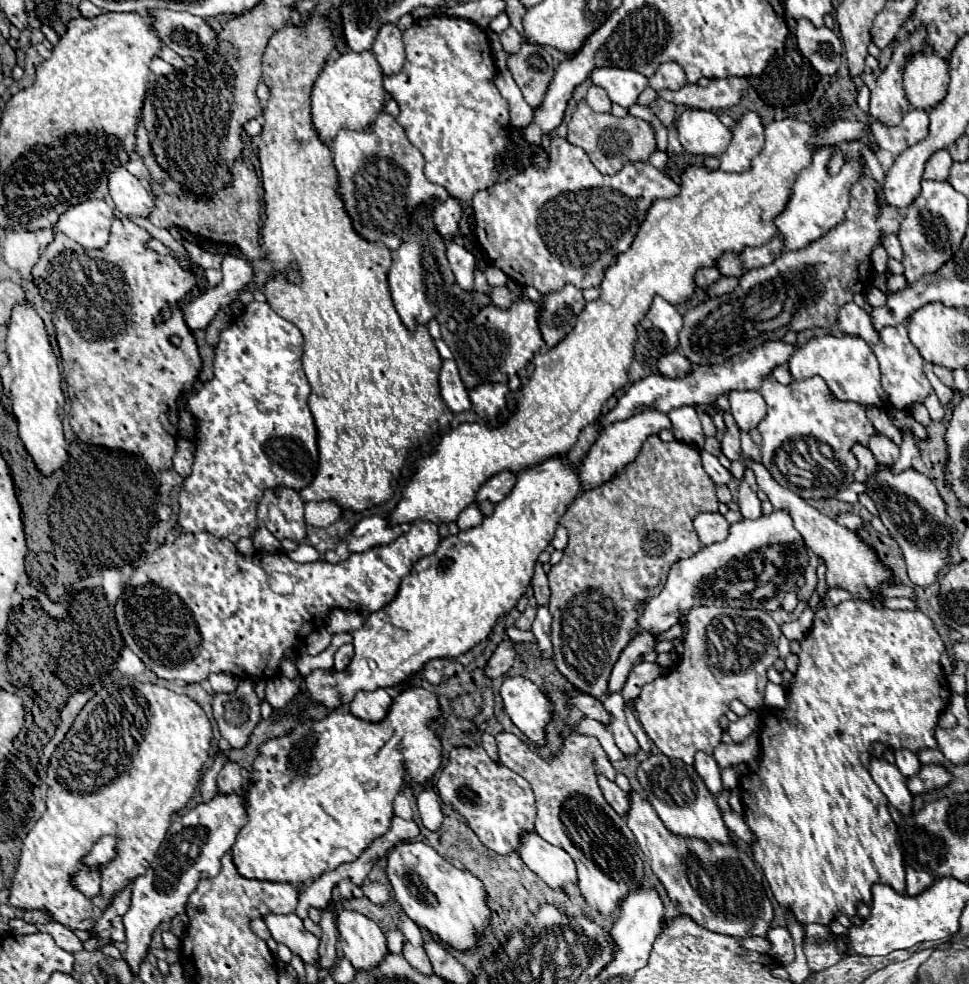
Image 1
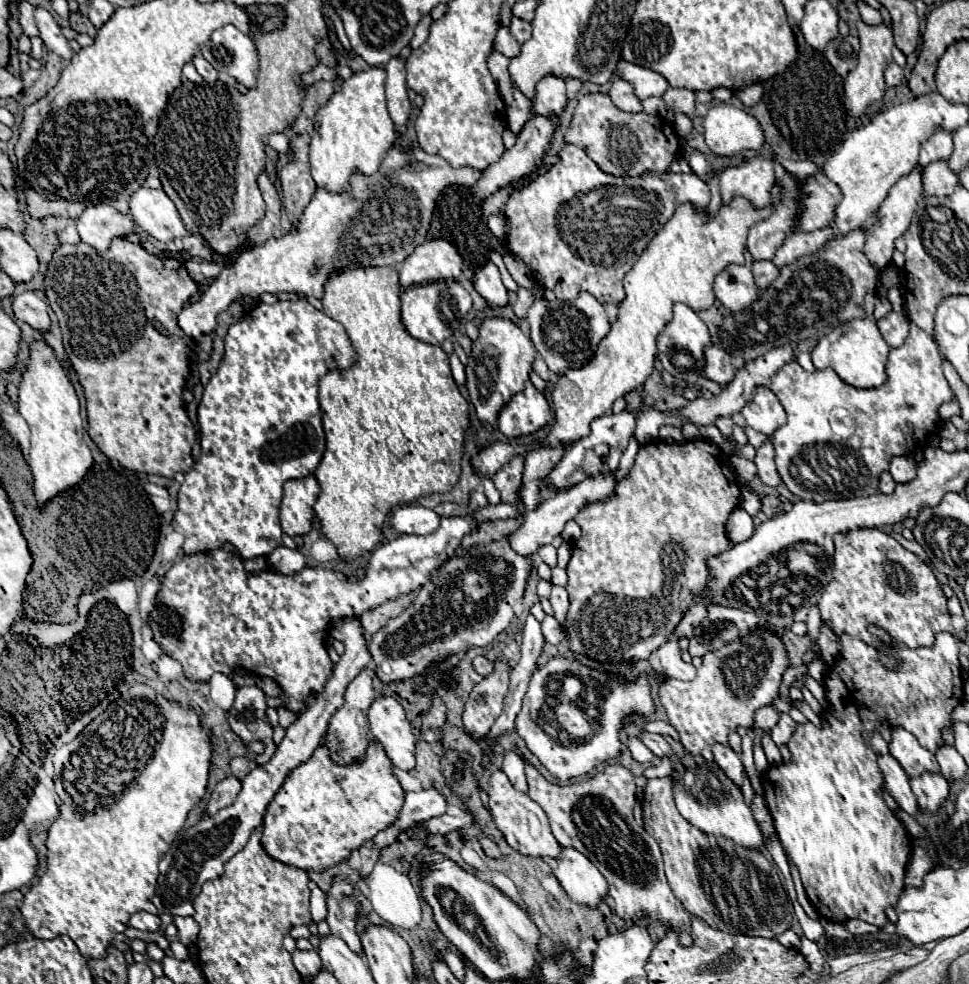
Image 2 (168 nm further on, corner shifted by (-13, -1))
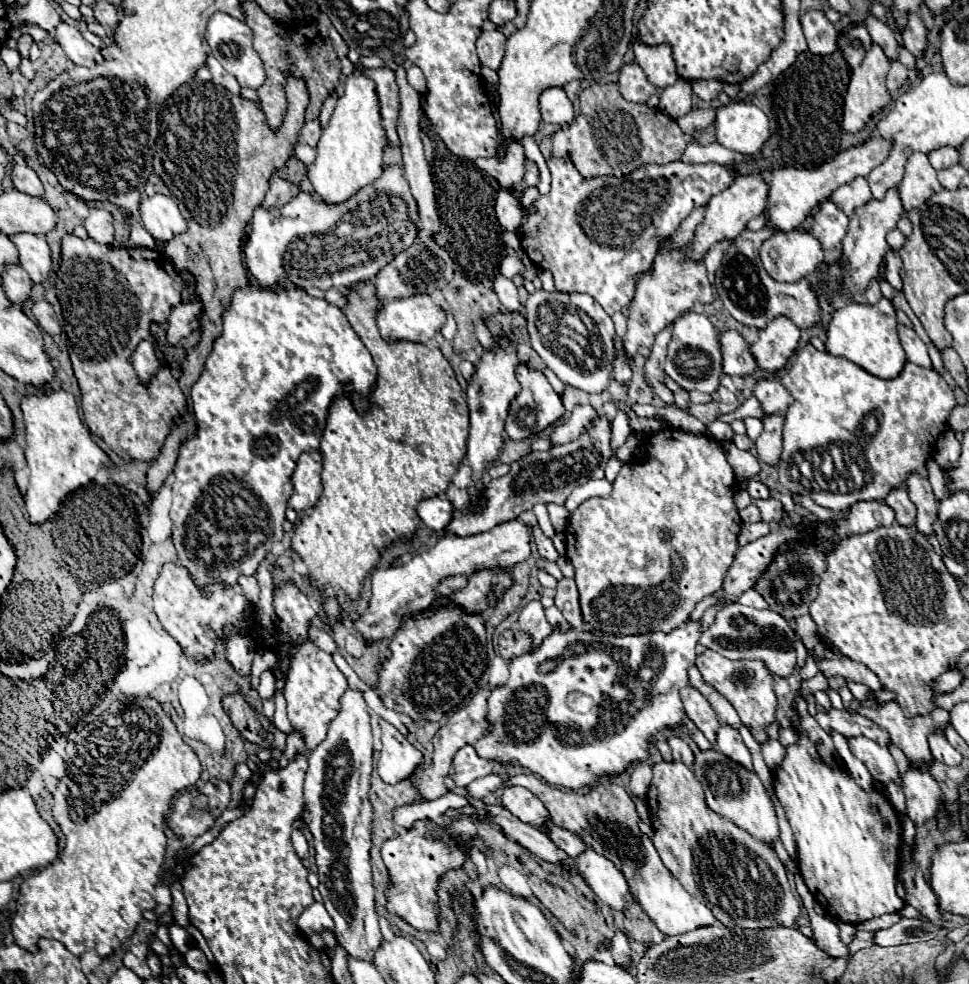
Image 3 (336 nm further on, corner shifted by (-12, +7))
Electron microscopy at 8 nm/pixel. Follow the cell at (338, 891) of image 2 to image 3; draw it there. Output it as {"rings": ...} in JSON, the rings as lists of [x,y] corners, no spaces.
{"rings":[[[348,688],[340,698],[340,712],[328,728],[326,740],[320,742],[308,756],[308,772],[304,784],[304,818],[308,818],[308,830],[314,836],[316,848],[316,864],[320,878],[320,894],[324,898],[324,906],[334,920],[334,934],[338,944],[346,948],[348,954],[360,960],[372,960],[374,950],[382,942],[382,934],[378,928],[378,914],[374,908],[374,886],[370,872],[370,826],[372,826],[372,804],[368,800],[370,790],[370,774],[372,774],[372,730],[370,730],[370,714],[360,690]]]}

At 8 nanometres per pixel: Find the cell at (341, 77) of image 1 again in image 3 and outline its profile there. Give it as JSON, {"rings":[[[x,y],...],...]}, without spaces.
{"rings":[[[354,72],[352,76],[346,78],[344,84],[344,94],[338,98],[334,114],[328,122],[328,126],[322,130],[320,142],[316,146],[316,160],[308,164],[308,180],[314,186],[314,194],[326,202],[344,202],[352,194],[356,194],[362,186],[372,184],[380,174],[382,174],[382,154],[386,148],[386,130],[382,126],[382,116],[380,116],[380,100],[376,92],[376,82],[362,72]]]}

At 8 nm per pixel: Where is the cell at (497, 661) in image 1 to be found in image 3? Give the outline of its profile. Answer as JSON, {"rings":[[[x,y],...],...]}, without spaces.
{"rings":[[[486,686],[486,688],[478,688],[472,698],[460,706],[460,710],[452,712],[448,724],[444,724],[436,736],[434,736],[434,754],[432,754],[432,766],[424,770],[424,774],[428,776],[428,780],[418,780],[418,788],[420,788],[420,796],[426,798],[426,800],[434,800],[434,798],[440,798],[444,796],[448,790],[444,786],[444,778],[448,776],[448,770],[450,770],[450,764],[452,764],[452,758],[454,754],[464,746],[464,744],[474,744],[478,742],[480,738],[488,736],[490,730],[492,730],[492,724],[488,720],[488,710],[486,710],[486,700],[488,696],[492,694],[494,688]]]}

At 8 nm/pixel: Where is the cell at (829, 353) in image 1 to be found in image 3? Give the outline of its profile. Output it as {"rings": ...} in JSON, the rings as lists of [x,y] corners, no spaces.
{"rings":[[[886,298],[874,306],[850,302],[842,310],[836,310],[828,322],[824,346],[832,356],[848,358],[876,378],[896,378],[906,362],[906,354],[896,338],[896,312]]]}

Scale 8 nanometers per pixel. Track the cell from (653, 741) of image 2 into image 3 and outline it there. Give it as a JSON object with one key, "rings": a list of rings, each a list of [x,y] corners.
{"rings":[[[670,736],[670,738],[666,740],[666,744],[670,746],[670,750],[672,750],[672,758],[674,758],[676,762],[684,762],[686,766],[692,764],[694,754],[692,754],[690,746],[688,746],[684,740],[680,740],[680,738],[676,738],[676,736]]]}

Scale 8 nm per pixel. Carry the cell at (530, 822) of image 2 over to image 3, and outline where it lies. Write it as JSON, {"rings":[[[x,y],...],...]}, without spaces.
{"rings":[[[550,820],[544,822],[544,828],[546,828],[546,836],[548,836],[560,850],[564,850],[564,852],[566,852],[568,856],[572,856],[572,858],[586,848],[582,842],[576,840],[576,836],[574,836],[572,832],[554,826]]]}

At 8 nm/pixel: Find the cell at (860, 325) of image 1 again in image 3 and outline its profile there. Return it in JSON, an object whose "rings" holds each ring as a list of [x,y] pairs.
{"rings":[[[898,324],[896,330],[898,330],[898,338],[900,338],[900,344],[902,344],[908,360],[914,362],[914,364],[918,364],[918,366],[926,366],[926,368],[932,366],[928,350],[926,350],[924,342],[916,336],[916,332],[912,328],[904,326],[904,324]]]}

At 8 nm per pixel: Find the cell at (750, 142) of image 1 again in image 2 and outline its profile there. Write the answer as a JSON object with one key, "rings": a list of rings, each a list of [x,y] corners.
{"rings":[[[767,158],[747,160],[743,166],[725,168],[719,174],[721,204],[729,204],[735,196],[749,200],[753,208],[771,204],[771,186],[775,184],[773,162]]]}

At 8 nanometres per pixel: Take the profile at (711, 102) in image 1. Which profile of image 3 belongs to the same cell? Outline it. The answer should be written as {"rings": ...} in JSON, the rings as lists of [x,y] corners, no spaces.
{"rings":[[[704,80],[704,82],[692,82],[692,90],[702,100],[714,100],[722,92],[722,82],[718,80]]]}

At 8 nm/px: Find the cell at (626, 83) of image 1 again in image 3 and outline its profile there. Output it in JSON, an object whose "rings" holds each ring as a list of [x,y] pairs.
{"rings":[[[634,42],[634,62],[644,70],[648,82],[656,88],[672,86],[678,80],[676,64],[672,58],[672,50],[668,44],[662,46],[644,46]]]}

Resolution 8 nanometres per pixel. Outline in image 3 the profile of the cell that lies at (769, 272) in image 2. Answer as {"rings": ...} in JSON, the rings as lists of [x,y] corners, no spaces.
{"rings":[[[794,230],[792,234],[774,234],[760,248],[760,260],[778,282],[798,282],[814,276],[824,256],[820,244],[806,232]]]}

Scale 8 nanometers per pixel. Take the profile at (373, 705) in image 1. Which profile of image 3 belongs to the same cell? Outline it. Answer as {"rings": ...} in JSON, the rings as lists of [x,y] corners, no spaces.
{"rings":[[[380,718],[380,728],[382,754],[378,760],[378,774],[386,784],[396,784],[416,770],[422,762],[422,754],[384,718]]]}

